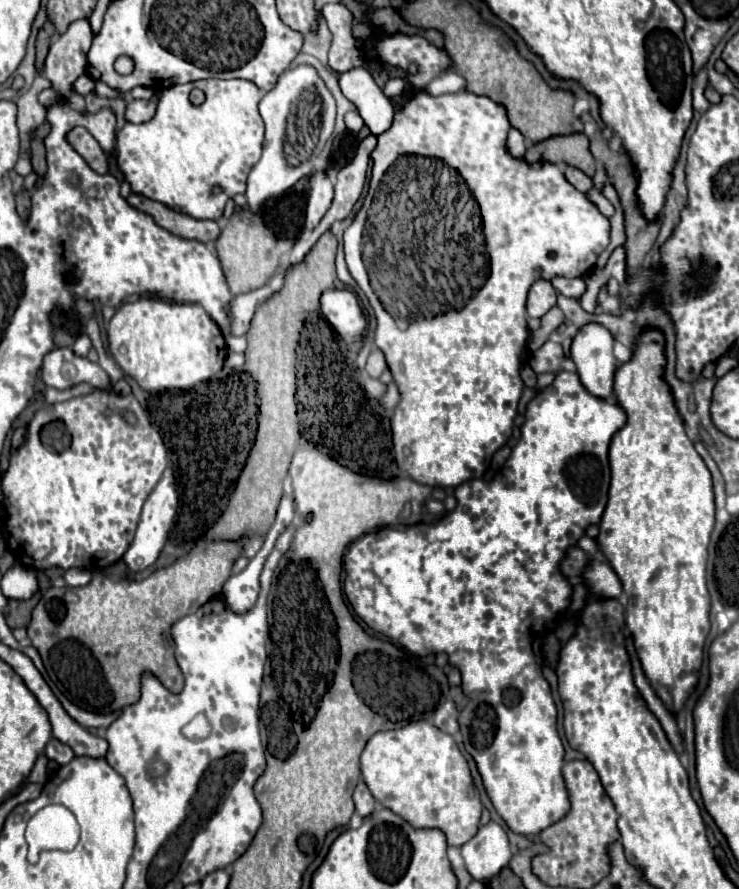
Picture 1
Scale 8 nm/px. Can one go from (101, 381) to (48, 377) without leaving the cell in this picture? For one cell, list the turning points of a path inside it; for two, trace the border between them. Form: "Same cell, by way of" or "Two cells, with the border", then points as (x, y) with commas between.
Same cell, by way of (94, 374), (69, 382)

